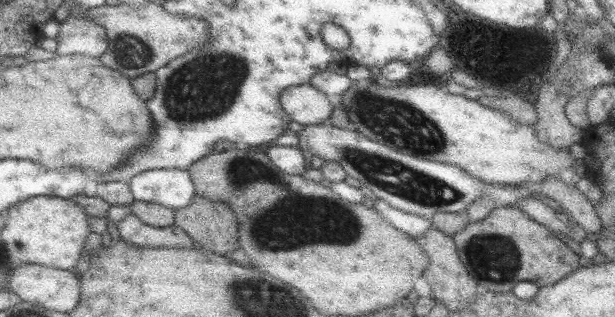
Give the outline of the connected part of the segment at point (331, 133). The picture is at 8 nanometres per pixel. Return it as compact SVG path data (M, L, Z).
M315 124L315 126L304 126L303 130L298 132L299 146L301 151L310 152L320 157L326 163L337 162L346 171L349 177L357 180L362 186L370 190L376 198L384 200L391 208L432 218L436 212L459 212L468 207L470 202L477 198L491 198L495 201L496 206L511 206L515 201L522 201L527 198L535 198L530 192L528 186L522 188L513 188L513 186L493 185L491 183L483 183L469 175L465 175L459 167L447 165L441 162L429 161L420 157L407 155L397 150L383 146L365 138L365 135L355 132L355 130L347 130L345 128L335 127L331 124Z

